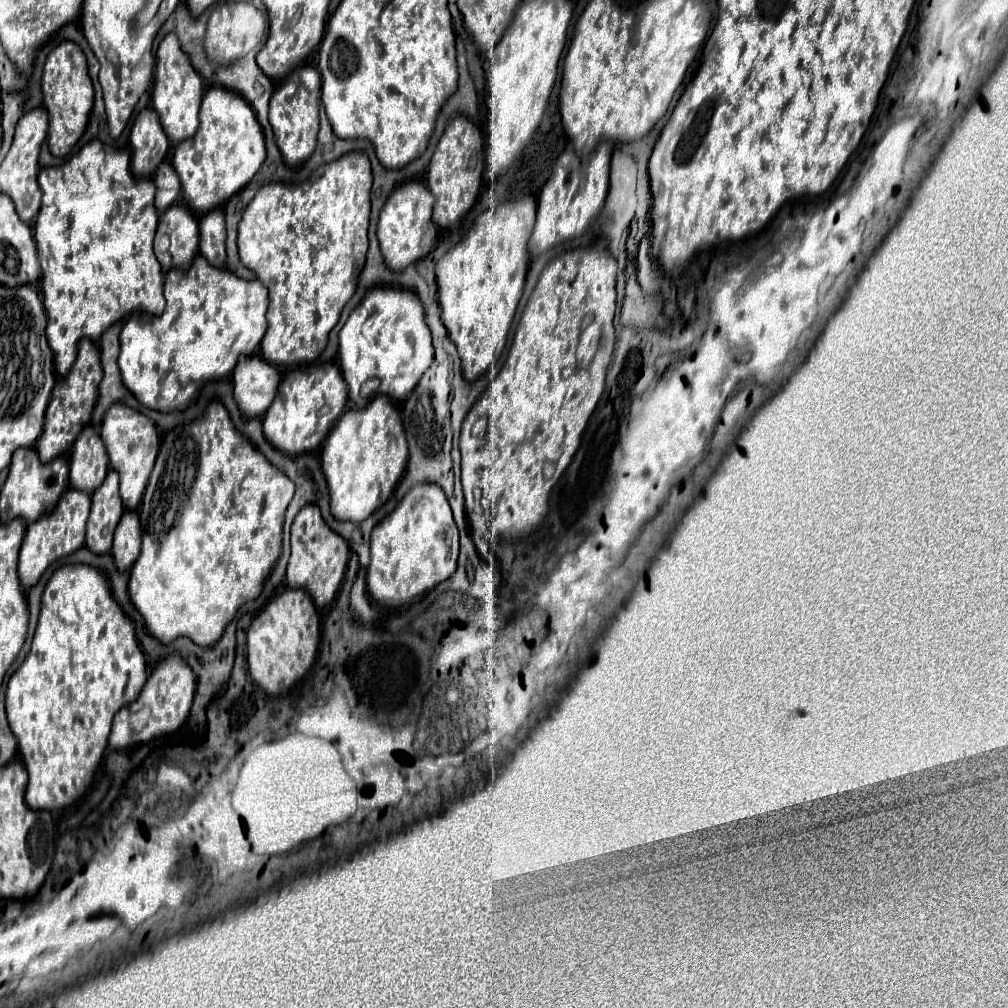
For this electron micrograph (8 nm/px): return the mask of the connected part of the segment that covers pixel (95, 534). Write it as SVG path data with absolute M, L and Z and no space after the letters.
M109 471L105 477L105 483L93 493L91 503L91 515L87 523L87 539L85 545L95 555L105 555L111 551L113 545L113 533L119 525L119 519L123 515L125 507L119 497L119 475L117 471Z

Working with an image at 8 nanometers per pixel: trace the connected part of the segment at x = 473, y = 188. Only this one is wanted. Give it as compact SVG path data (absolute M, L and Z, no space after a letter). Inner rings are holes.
M455 117L441 135L427 169L427 187L435 197L433 223L437 227L455 225L475 203L485 171L485 151L479 129L467 117Z

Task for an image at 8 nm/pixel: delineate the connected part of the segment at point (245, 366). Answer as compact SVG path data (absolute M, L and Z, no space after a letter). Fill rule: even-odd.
M259 355L241 357L233 371L233 395L243 419L261 417L277 395L281 375Z

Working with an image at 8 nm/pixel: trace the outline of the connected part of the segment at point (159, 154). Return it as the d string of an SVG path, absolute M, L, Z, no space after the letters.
M143 109L131 127L131 171L135 177L149 177L165 159L169 139L153 109Z

